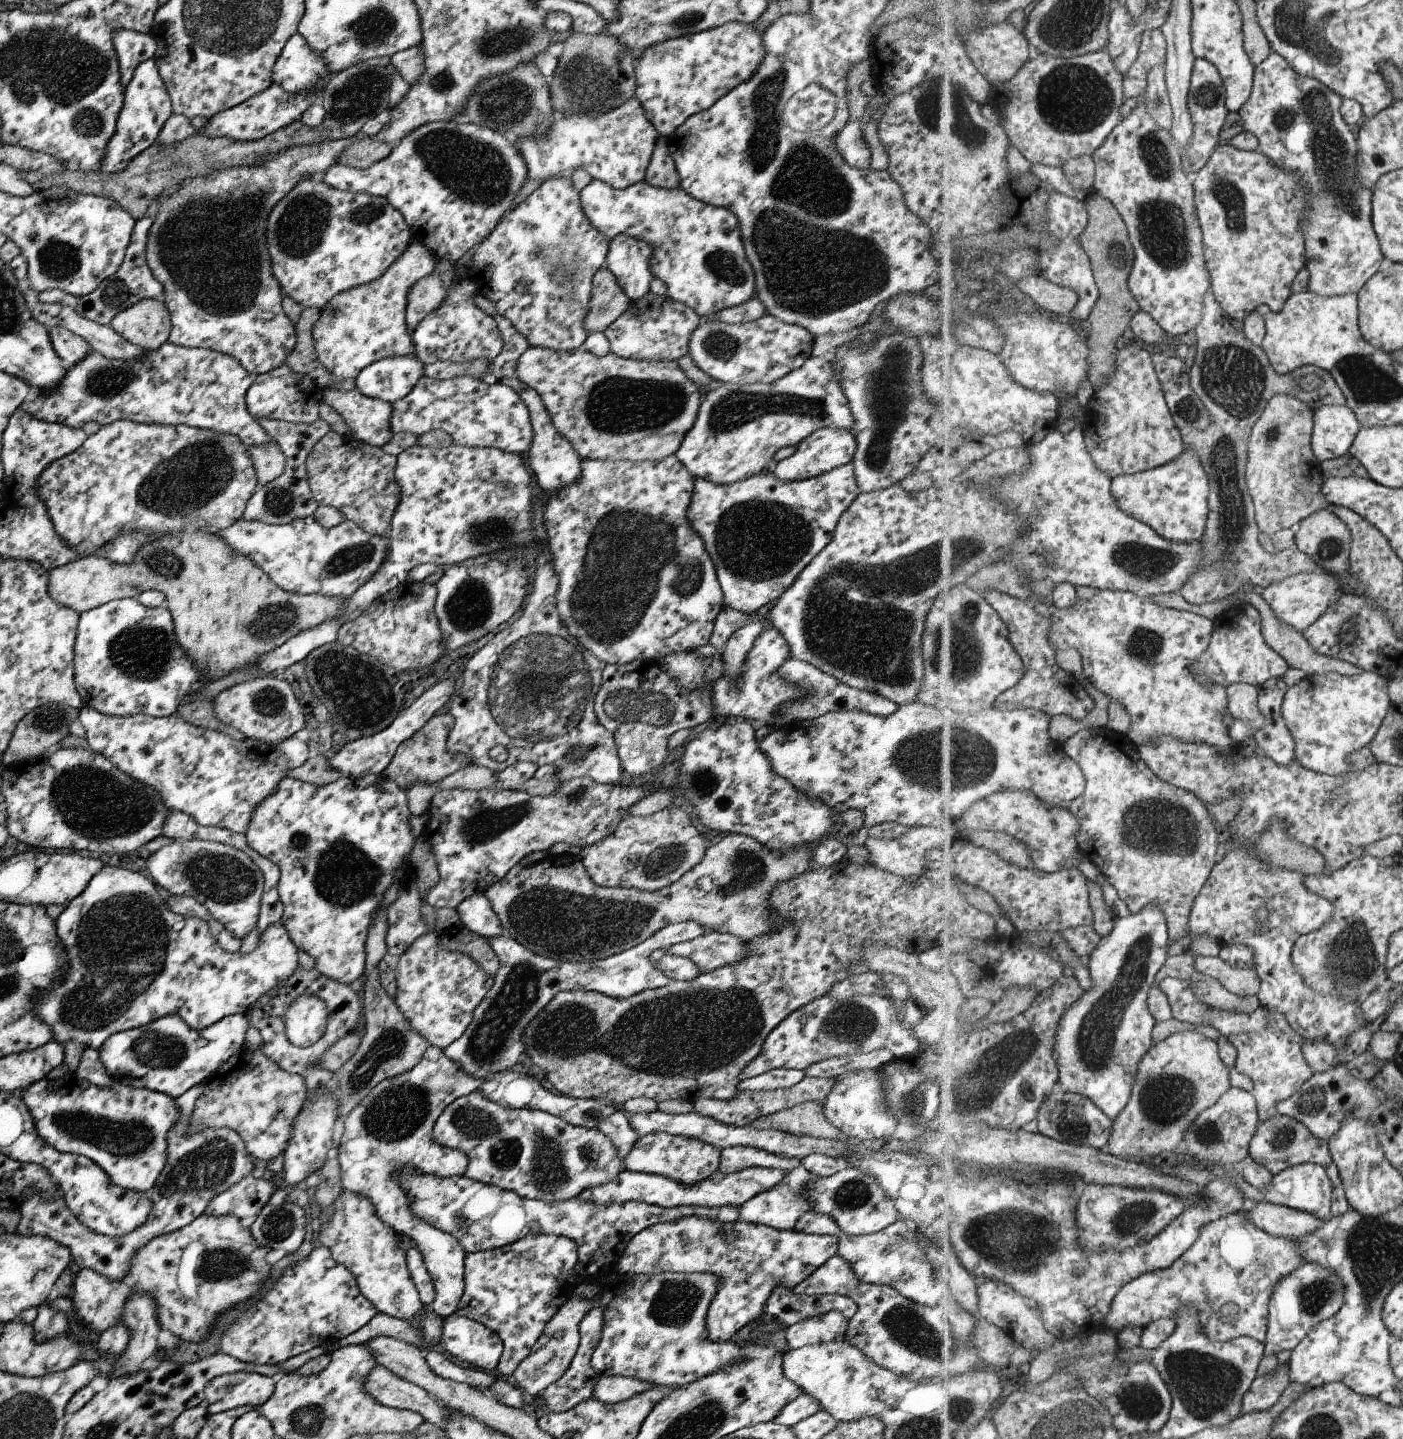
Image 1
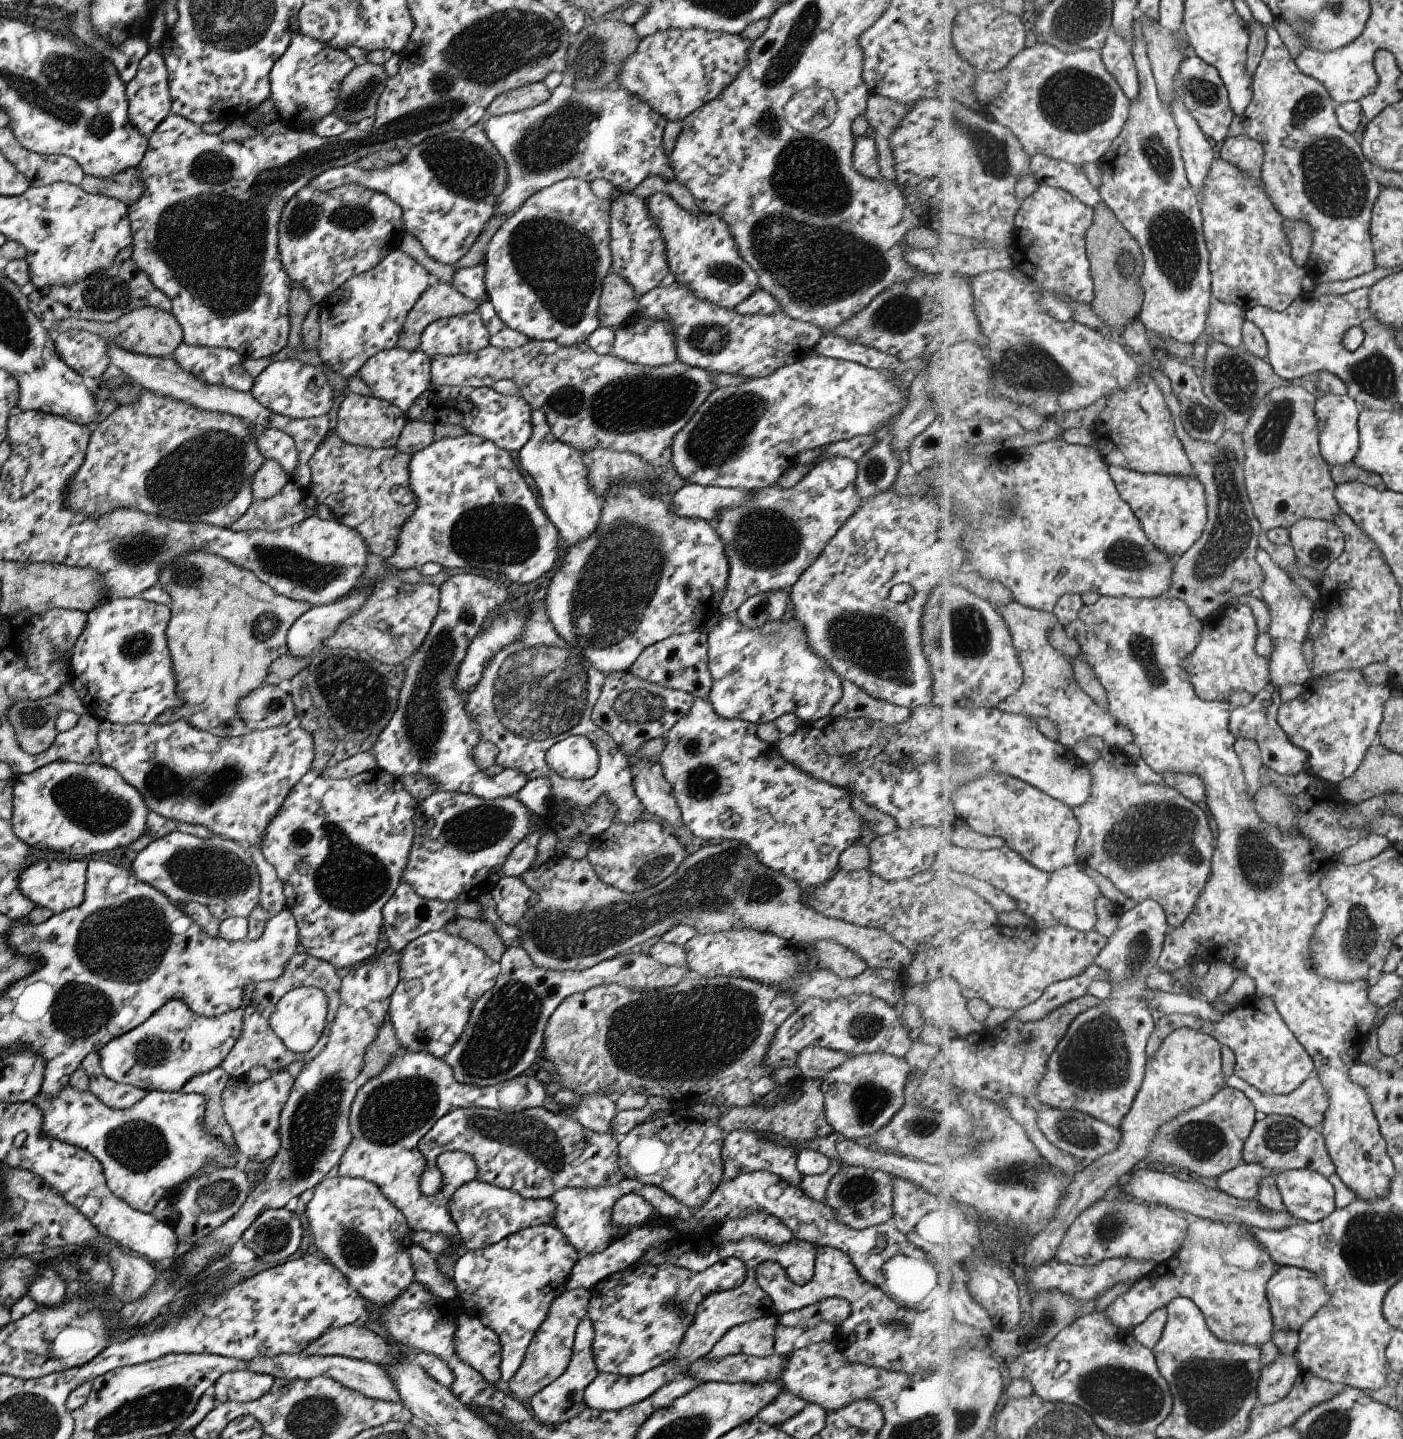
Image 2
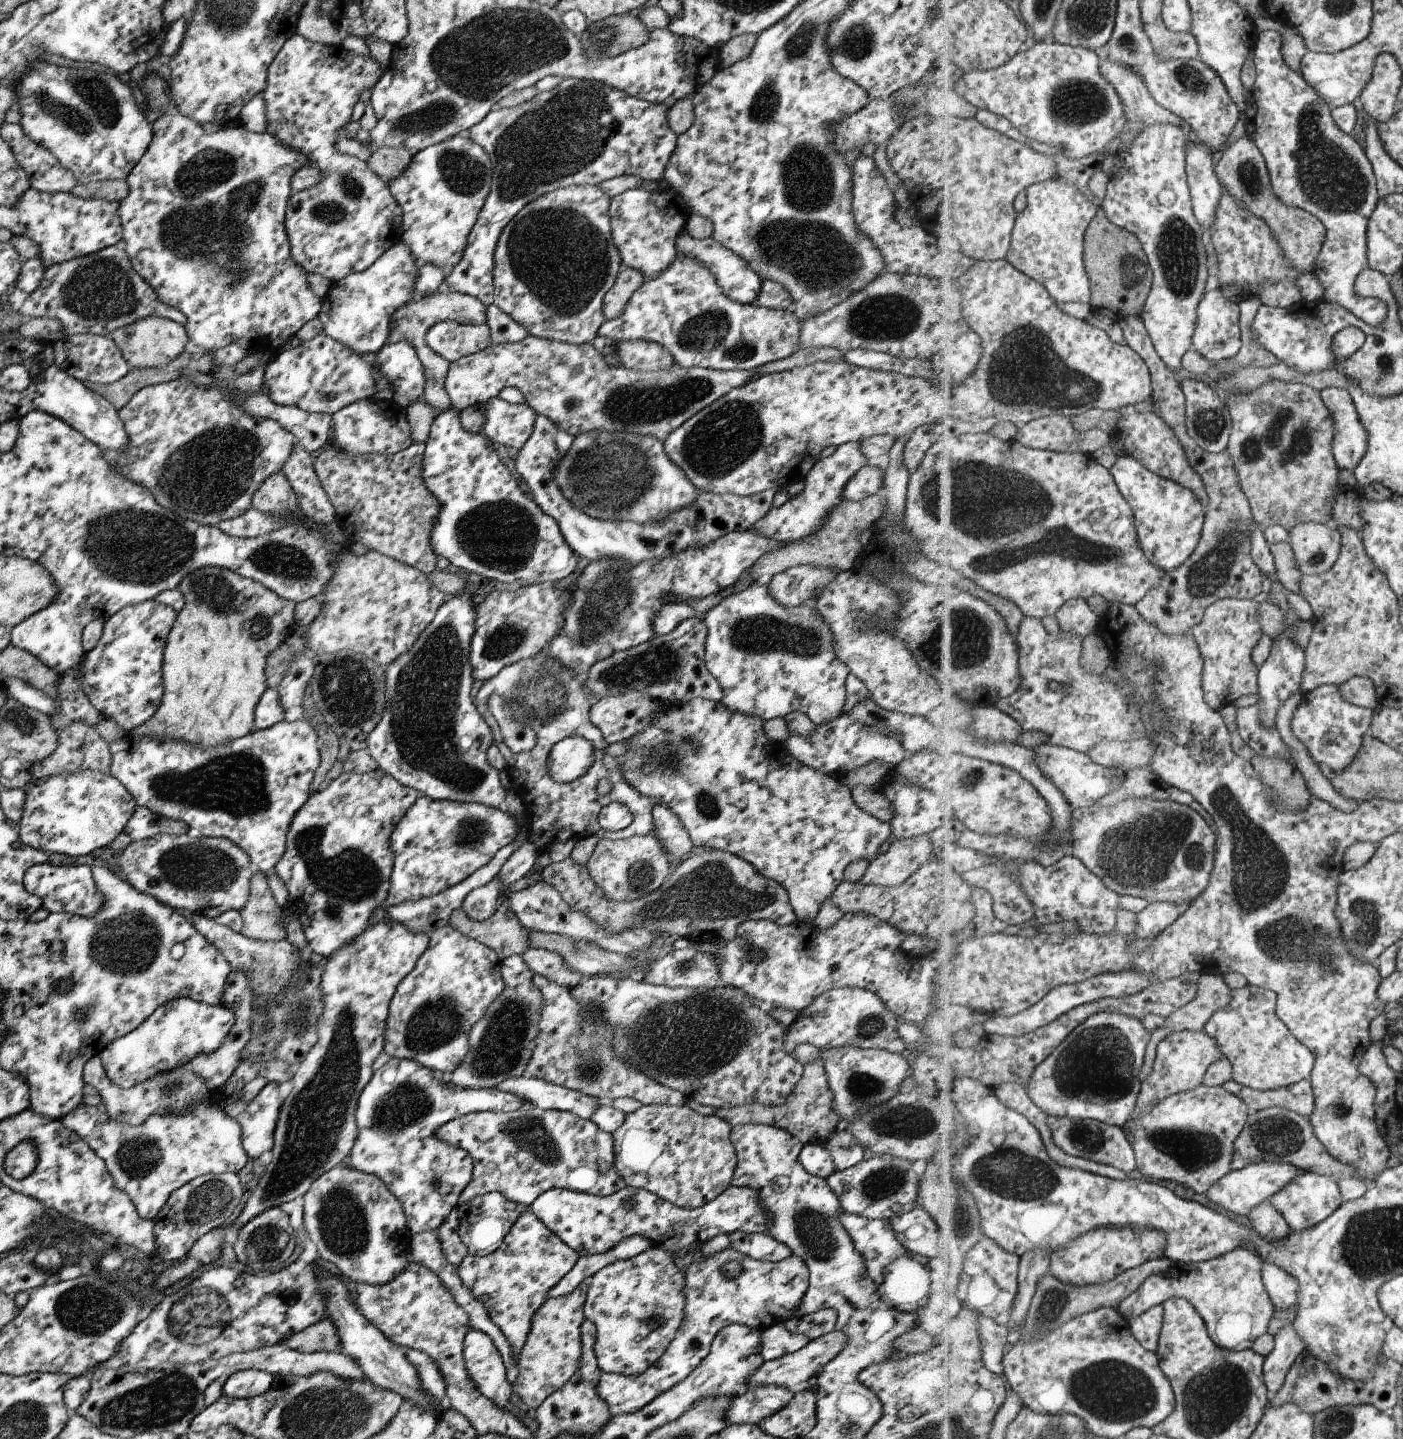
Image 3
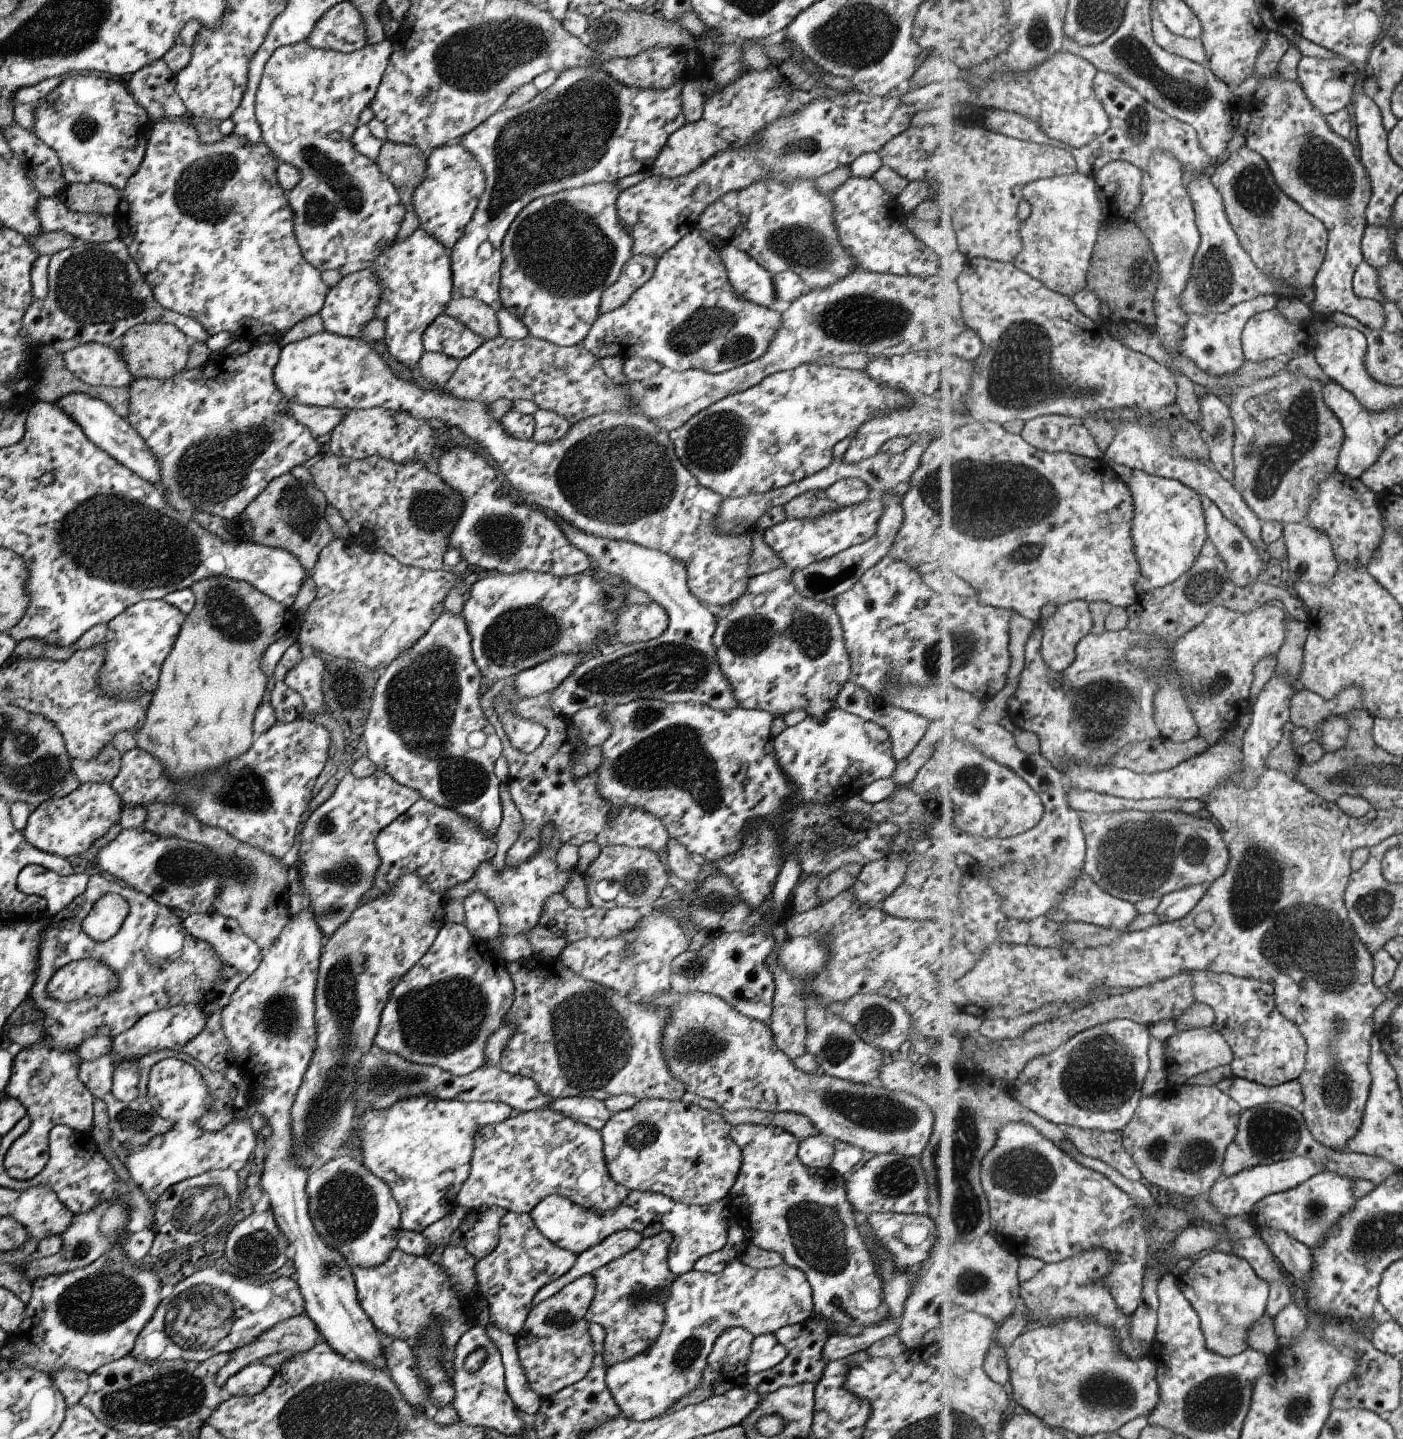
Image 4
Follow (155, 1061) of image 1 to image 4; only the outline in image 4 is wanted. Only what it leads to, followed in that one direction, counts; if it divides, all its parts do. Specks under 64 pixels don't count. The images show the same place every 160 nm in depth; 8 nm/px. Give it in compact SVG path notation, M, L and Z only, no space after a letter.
M195 1003L165 1007L144 1014L129 1030L119 1033L110 1042L110 1052L107 1054L117 1057L112 1064L110 1093L118 1101L130 1101L137 1092L137 1062L140 1061L140 1058L157 1052L157 1050L163 1050L163 1048L180 1051L184 1044L194 1039L204 1029L205 1023L206 1016L203 1014L202 1008L198 1008Z

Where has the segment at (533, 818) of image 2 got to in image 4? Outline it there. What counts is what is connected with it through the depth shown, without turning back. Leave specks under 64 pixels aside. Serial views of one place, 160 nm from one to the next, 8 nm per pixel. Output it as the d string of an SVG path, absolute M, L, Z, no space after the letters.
M421 798L381 830L374 844L380 865L373 885L383 893L387 893L402 874L413 873L426 882L430 891L444 896L451 887L469 880L475 869L482 862L489 862L496 851L496 839L481 832L473 819Z

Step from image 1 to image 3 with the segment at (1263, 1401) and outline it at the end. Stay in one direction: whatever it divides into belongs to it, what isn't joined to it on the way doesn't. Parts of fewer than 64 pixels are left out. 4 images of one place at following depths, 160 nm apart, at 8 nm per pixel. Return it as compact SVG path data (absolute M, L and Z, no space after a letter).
M1293 1322L1279 1331L1275 1338L1275 1350L1266 1356L1264 1362L1264 1381L1270 1396L1276 1395L1283 1388L1285 1378L1297 1362L1299 1354L1306 1351L1306 1344L1295 1330Z

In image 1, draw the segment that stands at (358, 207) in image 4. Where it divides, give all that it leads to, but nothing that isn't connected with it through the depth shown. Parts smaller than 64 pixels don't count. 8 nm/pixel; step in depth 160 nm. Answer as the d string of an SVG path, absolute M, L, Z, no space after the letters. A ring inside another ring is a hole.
M297 32L285 42L272 68L272 82L276 82L287 93L300 93L307 89L317 89L321 92L323 87L320 84L325 84L329 76L331 75L328 74L326 65L306 45L305 39ZM321 177L301 179L293 185L291 190L287 191L285 196L282 196L269 211L266 216L266 229L264 237L266 240L267 252L270 258L270 271L279 283L282 296L293 298L297 304L303 304L305 307L313 307L320 309L332 296L337 293L349 290L350 288L368 283L381 276L387 267L398 257L405 252L408 247L411 233L405 221L402 220L401 213L398 213L383 197L374 197L365 193L352 193L349 191L340 191L332 186L326 185Z

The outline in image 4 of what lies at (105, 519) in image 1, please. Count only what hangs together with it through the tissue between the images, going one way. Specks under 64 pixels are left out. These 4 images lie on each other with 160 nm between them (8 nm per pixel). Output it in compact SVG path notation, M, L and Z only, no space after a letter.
M258 343L241 356L229 357L219 353L213 360L207 360L202 365L191 370L175 373L168 379L140 378L129 382L128 415L125 420L129 426L145 441L153 456L157 459L160 472L160 484L165 500L176 510L185 515L191 513L207 513L230 521L243 514L244 508L251 502L276 476L289 473L295 465L300 465L311 458L323 447L316 438L301 423L295 422L284 410L287 401L274 387L273 367L277 362L280 346L277 343Z

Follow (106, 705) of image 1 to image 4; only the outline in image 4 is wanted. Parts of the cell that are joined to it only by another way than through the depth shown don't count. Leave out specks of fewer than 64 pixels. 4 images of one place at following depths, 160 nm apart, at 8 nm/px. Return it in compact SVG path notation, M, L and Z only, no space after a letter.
M163 599L137 601L112 618L106 624L106 633L103 638L104 661L97 673L96 687L100 695L116 701L138 699L147 693L151 695L158 683L161 663L171 650L183 619L184 614Z

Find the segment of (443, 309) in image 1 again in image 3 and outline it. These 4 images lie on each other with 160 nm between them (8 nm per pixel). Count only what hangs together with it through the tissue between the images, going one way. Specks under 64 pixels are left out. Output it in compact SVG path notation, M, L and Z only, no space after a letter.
M442 320L432 324L423 335L423 345L449 363L482 351L490 343L490 330L485 323L466 325Z

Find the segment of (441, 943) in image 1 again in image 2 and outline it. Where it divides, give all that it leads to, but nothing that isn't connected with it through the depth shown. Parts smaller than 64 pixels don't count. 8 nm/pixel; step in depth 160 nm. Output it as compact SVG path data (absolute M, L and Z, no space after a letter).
M453 917L446 922L443 930L450 935L469 941L480 948L491 960L498 962L505 950L490 925L479 919Z

